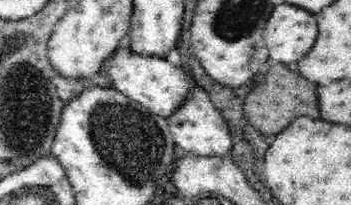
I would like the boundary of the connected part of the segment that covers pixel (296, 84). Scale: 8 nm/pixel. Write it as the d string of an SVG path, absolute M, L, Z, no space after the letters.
M275 65L271 67L271 71L265 76L265 83L255 83L259 87L255 87L243 107L245 107L245 115L249 117L249 121L261 129L265 135L271 133L281 133L293 117L299 115L311 115L311 117L319 117L319 105L317 105L317 83L309 83L305 77L301 77L297 71L289 71L285 65Z

